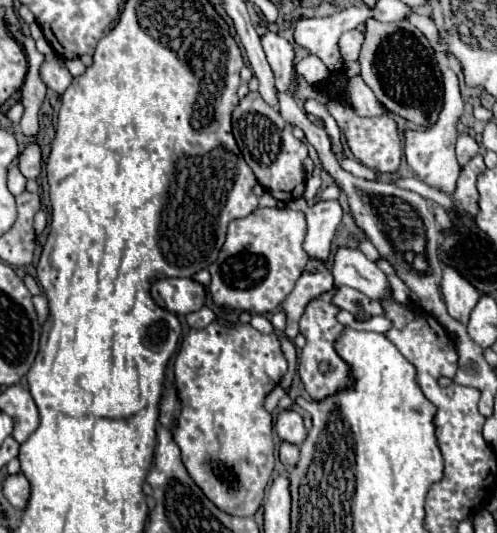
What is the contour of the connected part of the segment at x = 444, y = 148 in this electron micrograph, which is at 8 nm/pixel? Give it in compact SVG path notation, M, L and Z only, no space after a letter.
M445 70L443 72L443 108L439 112L439 120L437 124L433 124L429 130L405 130L405 158L409 162L409 166L415 170L417 178L423 180L429 186L437 186L443 192L453 194L455 186L457 186L457 178L461 172L461 166L457 164L455 158L455 140L459 136L457 132L457 122L463 114L463 96L459 92L459 80L457 74L453 70Z

